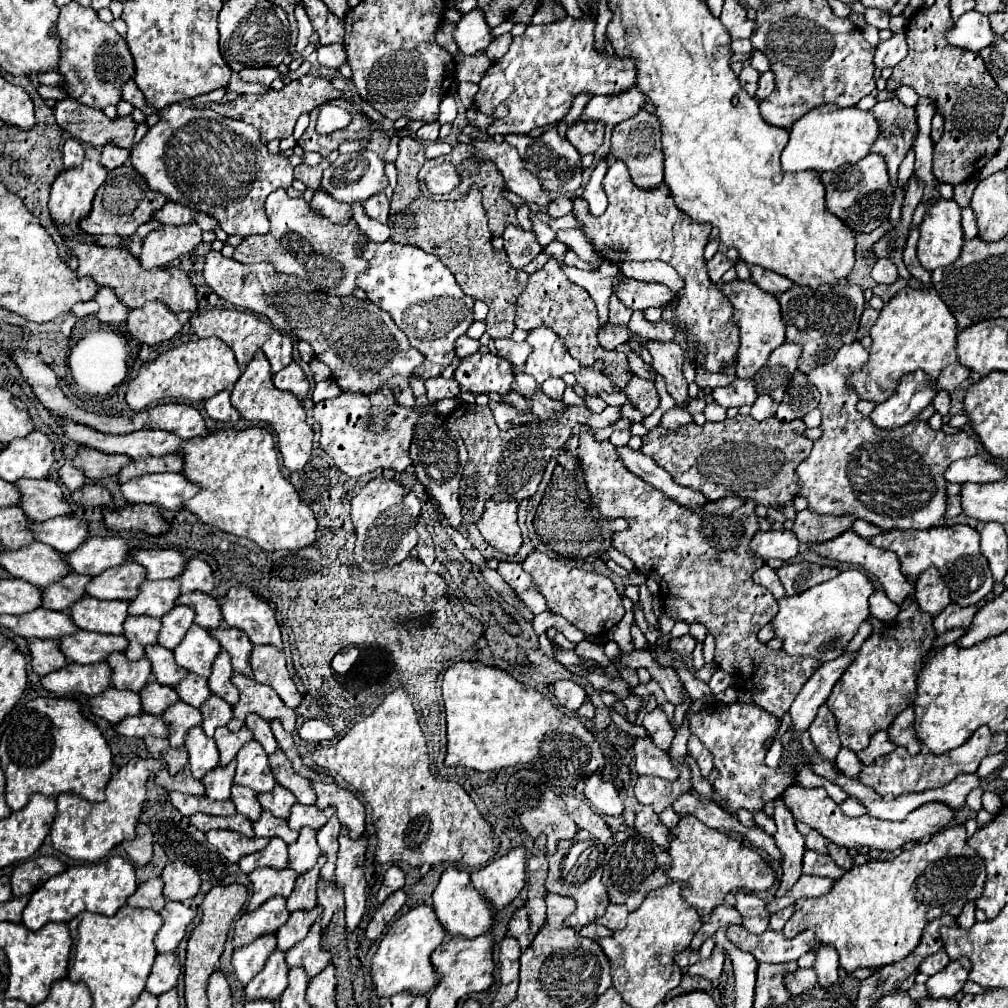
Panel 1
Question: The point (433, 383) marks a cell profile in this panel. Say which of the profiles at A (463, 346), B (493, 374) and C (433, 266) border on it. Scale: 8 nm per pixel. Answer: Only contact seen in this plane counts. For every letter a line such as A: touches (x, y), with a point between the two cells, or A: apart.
A: apart
B: touches (458, 383)
C: touches (432, 376)

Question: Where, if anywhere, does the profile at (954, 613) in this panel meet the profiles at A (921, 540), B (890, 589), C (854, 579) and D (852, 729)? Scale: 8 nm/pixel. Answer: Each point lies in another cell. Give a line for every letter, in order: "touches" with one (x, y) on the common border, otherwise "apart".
A: touches (961, 605)
B: apart
C: apart
D: touches (933, 627)

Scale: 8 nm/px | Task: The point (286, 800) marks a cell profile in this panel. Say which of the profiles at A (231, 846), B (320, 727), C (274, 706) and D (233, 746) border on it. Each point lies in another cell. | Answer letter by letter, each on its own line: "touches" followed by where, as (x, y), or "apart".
A: apart
B: apart
C: apart
D: apart

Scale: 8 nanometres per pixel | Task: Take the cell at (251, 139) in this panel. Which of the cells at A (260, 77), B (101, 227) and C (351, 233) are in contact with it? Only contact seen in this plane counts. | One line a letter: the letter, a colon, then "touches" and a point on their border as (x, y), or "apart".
A: apart
B: touches (146, 182)
C: touches (266, 213)

